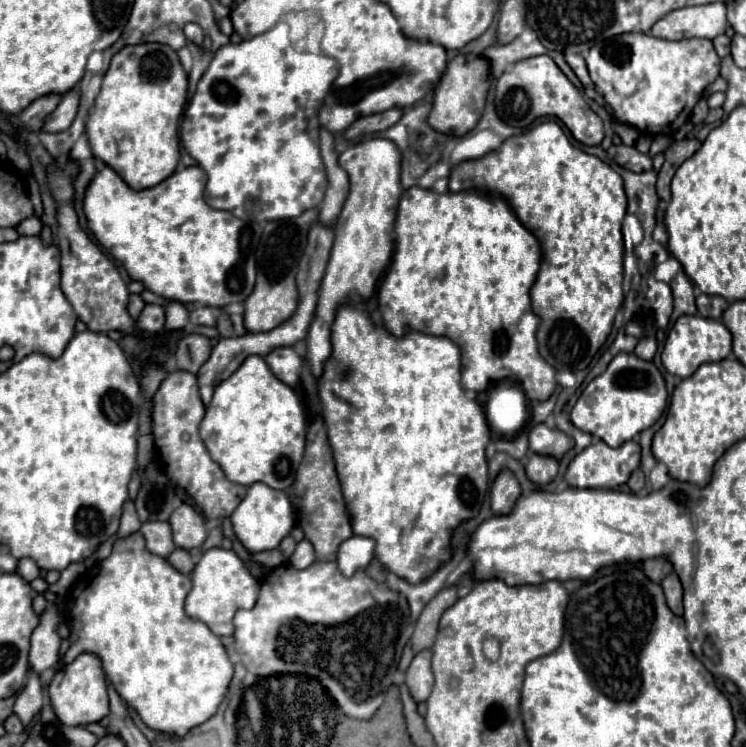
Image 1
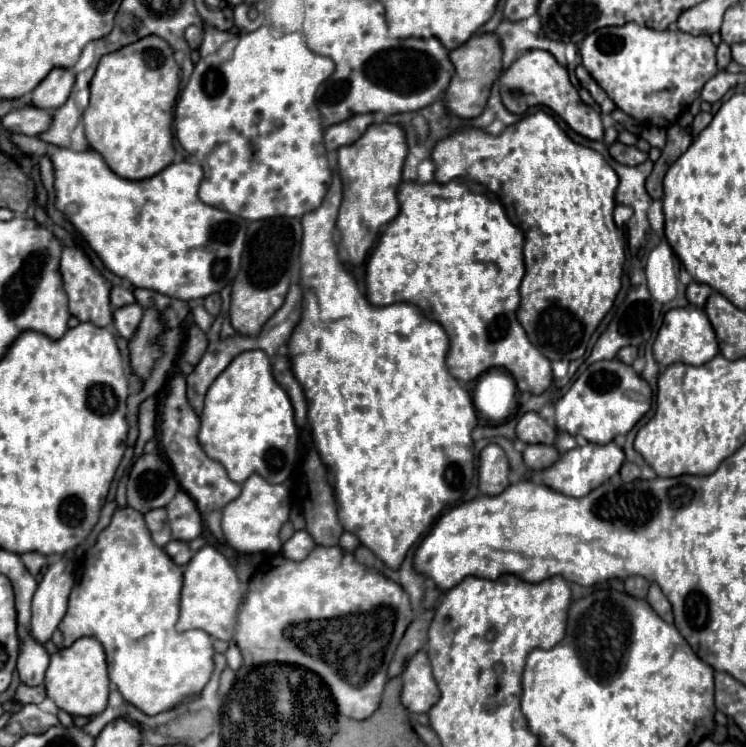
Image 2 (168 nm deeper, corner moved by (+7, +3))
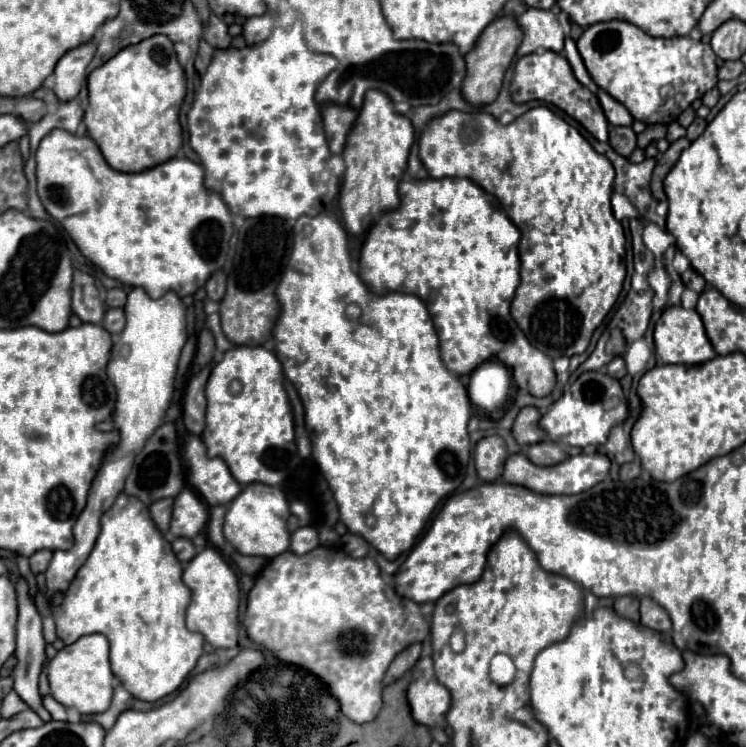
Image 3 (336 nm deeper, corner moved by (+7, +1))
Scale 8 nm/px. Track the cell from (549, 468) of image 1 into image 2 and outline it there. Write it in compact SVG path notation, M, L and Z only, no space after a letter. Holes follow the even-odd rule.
M527 445L523 451L523 461L531 471L543 471L557 461L559 453L551 445Z

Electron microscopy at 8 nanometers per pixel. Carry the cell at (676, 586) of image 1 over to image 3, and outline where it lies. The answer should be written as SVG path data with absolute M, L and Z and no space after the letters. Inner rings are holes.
M643 597L641 599L641 625L653 629L653 631L671 631L671 619L663 607L659 607L653 599Z

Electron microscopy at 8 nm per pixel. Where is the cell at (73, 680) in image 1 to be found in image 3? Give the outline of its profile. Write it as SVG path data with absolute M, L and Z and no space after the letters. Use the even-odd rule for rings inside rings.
M85 635L75 643L63 647L49 663L47 677L51 695L65 707L73 707L83 715L103 713L113 699L113 673L109 667L109 643L105 635Z

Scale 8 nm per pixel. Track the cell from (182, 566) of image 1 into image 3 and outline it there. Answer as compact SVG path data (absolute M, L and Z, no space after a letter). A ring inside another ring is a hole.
M175 539L173 541L173 551L175 551L175 555L181 563L187 563L195 557L195 547L193 547L191 539Z

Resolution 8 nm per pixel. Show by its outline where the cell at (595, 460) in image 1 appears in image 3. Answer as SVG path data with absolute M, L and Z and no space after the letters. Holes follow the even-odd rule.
M515 453L507 457L501 479L505 483L521 485L541 495L575 495L579 491L591 489L595 483L601 483L607 477L607 473L609 473L609 459L601 453L593 453L593 455L581 453L575 457L567 457L563 463L557 463L553 467L539 467L531 463L523 453Z

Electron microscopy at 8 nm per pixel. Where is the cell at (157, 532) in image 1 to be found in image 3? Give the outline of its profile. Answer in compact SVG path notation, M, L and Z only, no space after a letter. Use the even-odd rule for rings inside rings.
M159 499L155 501L151 507L151 517L155 521L155 525L159 527L159 531L167 531L169 529L169 521L171 521L171 511L173 511L173 499Z

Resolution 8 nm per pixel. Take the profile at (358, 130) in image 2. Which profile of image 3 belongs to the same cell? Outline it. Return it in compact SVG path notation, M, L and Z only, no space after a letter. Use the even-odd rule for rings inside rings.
M327 103L327 105L321 105L321 115L323 115L323 125L325 125L329 149L331 149L331 153L341 155L347 133L351 129L353 121L357 119L357 111L351 107Z

